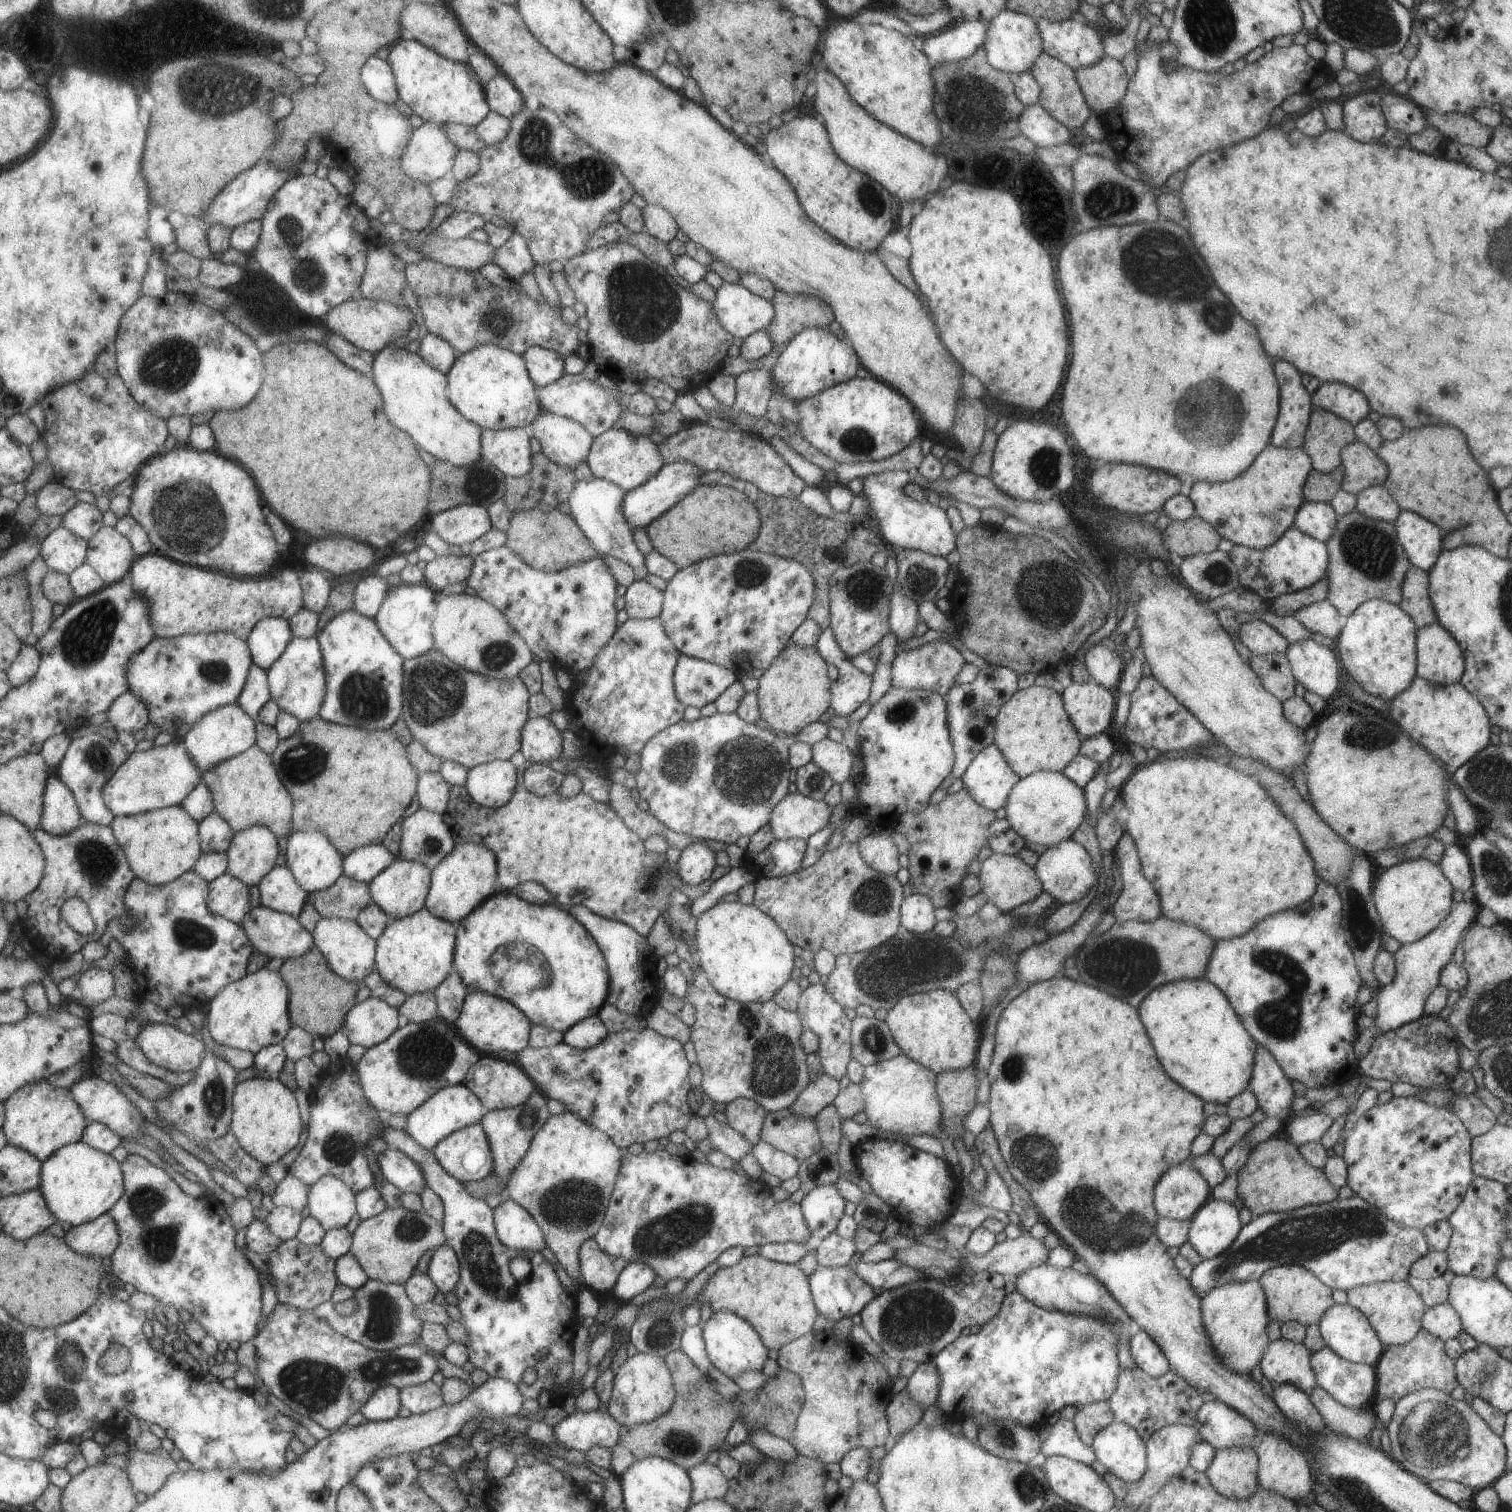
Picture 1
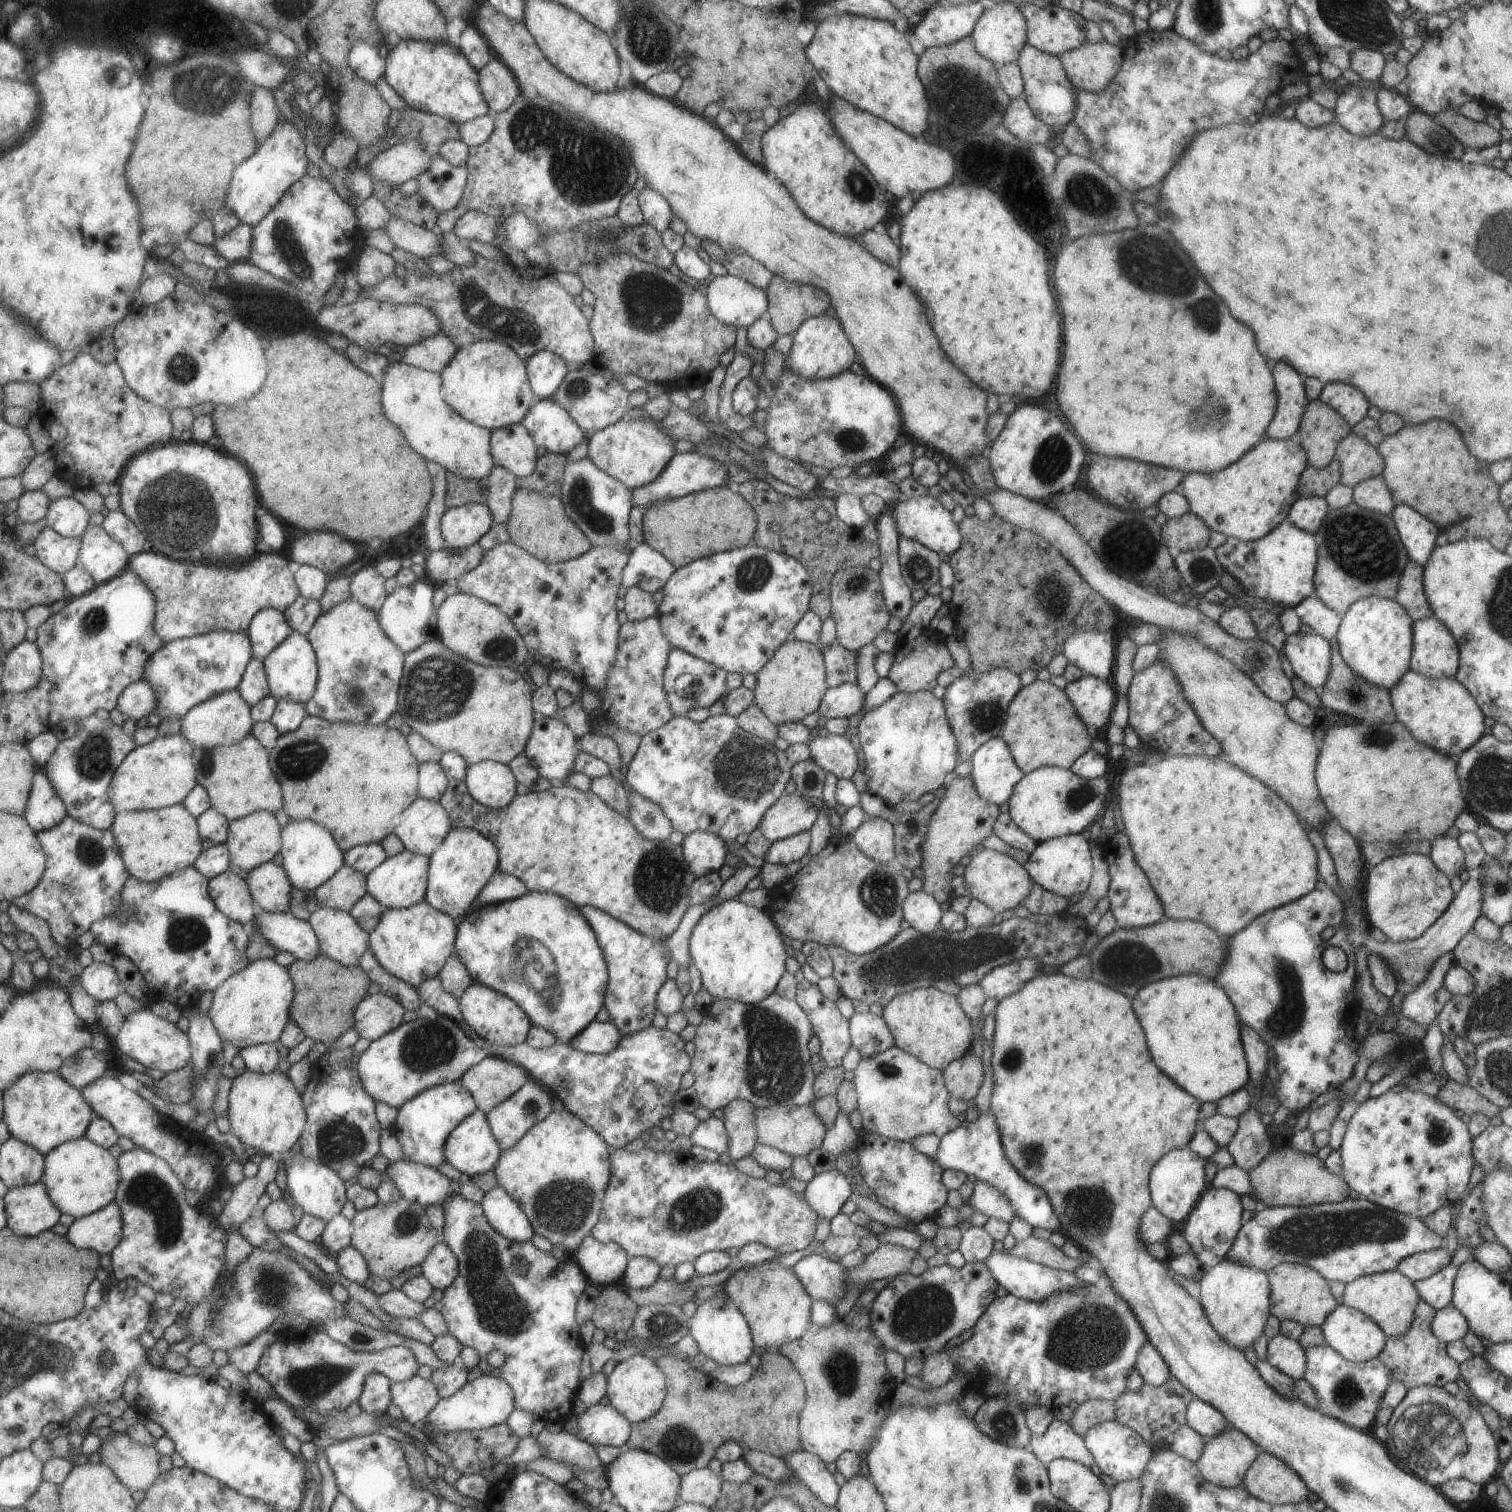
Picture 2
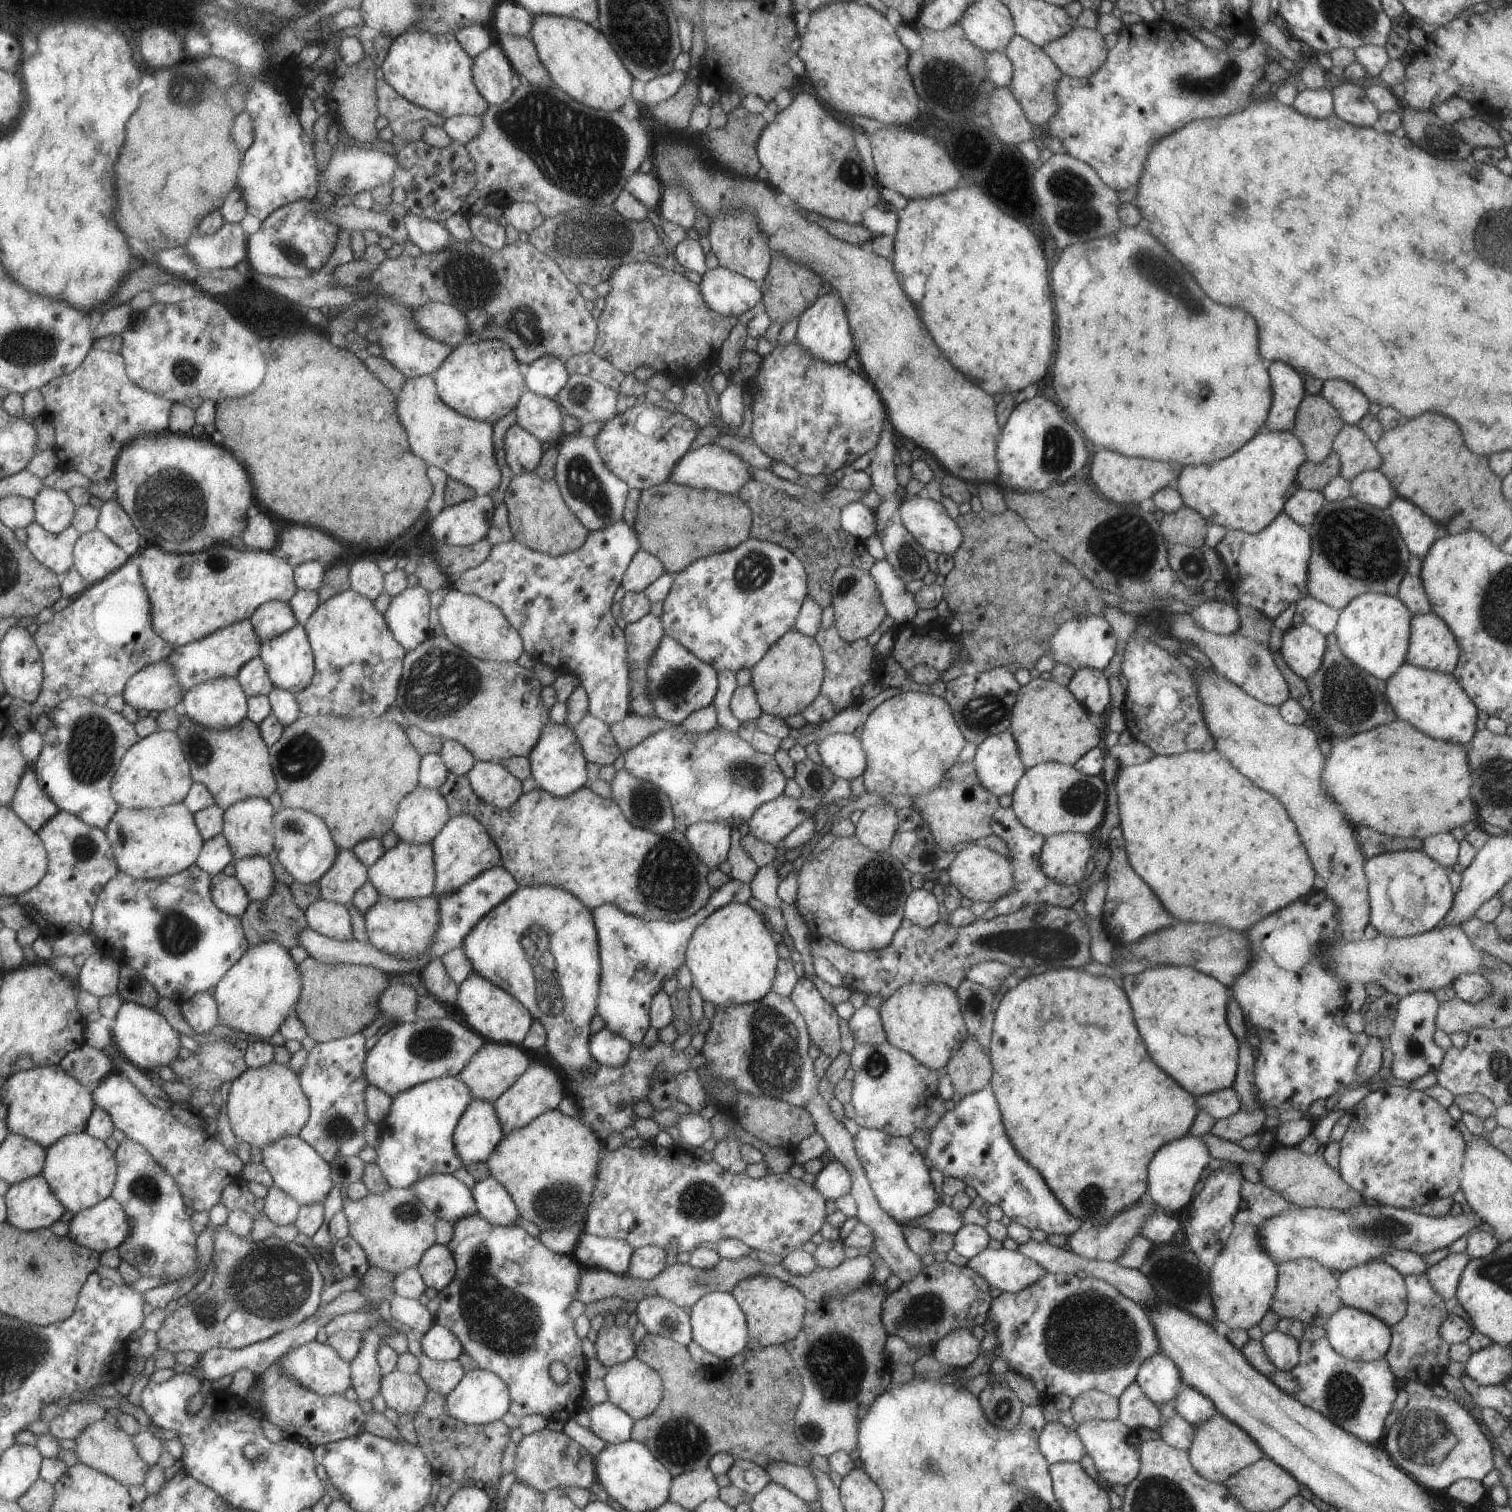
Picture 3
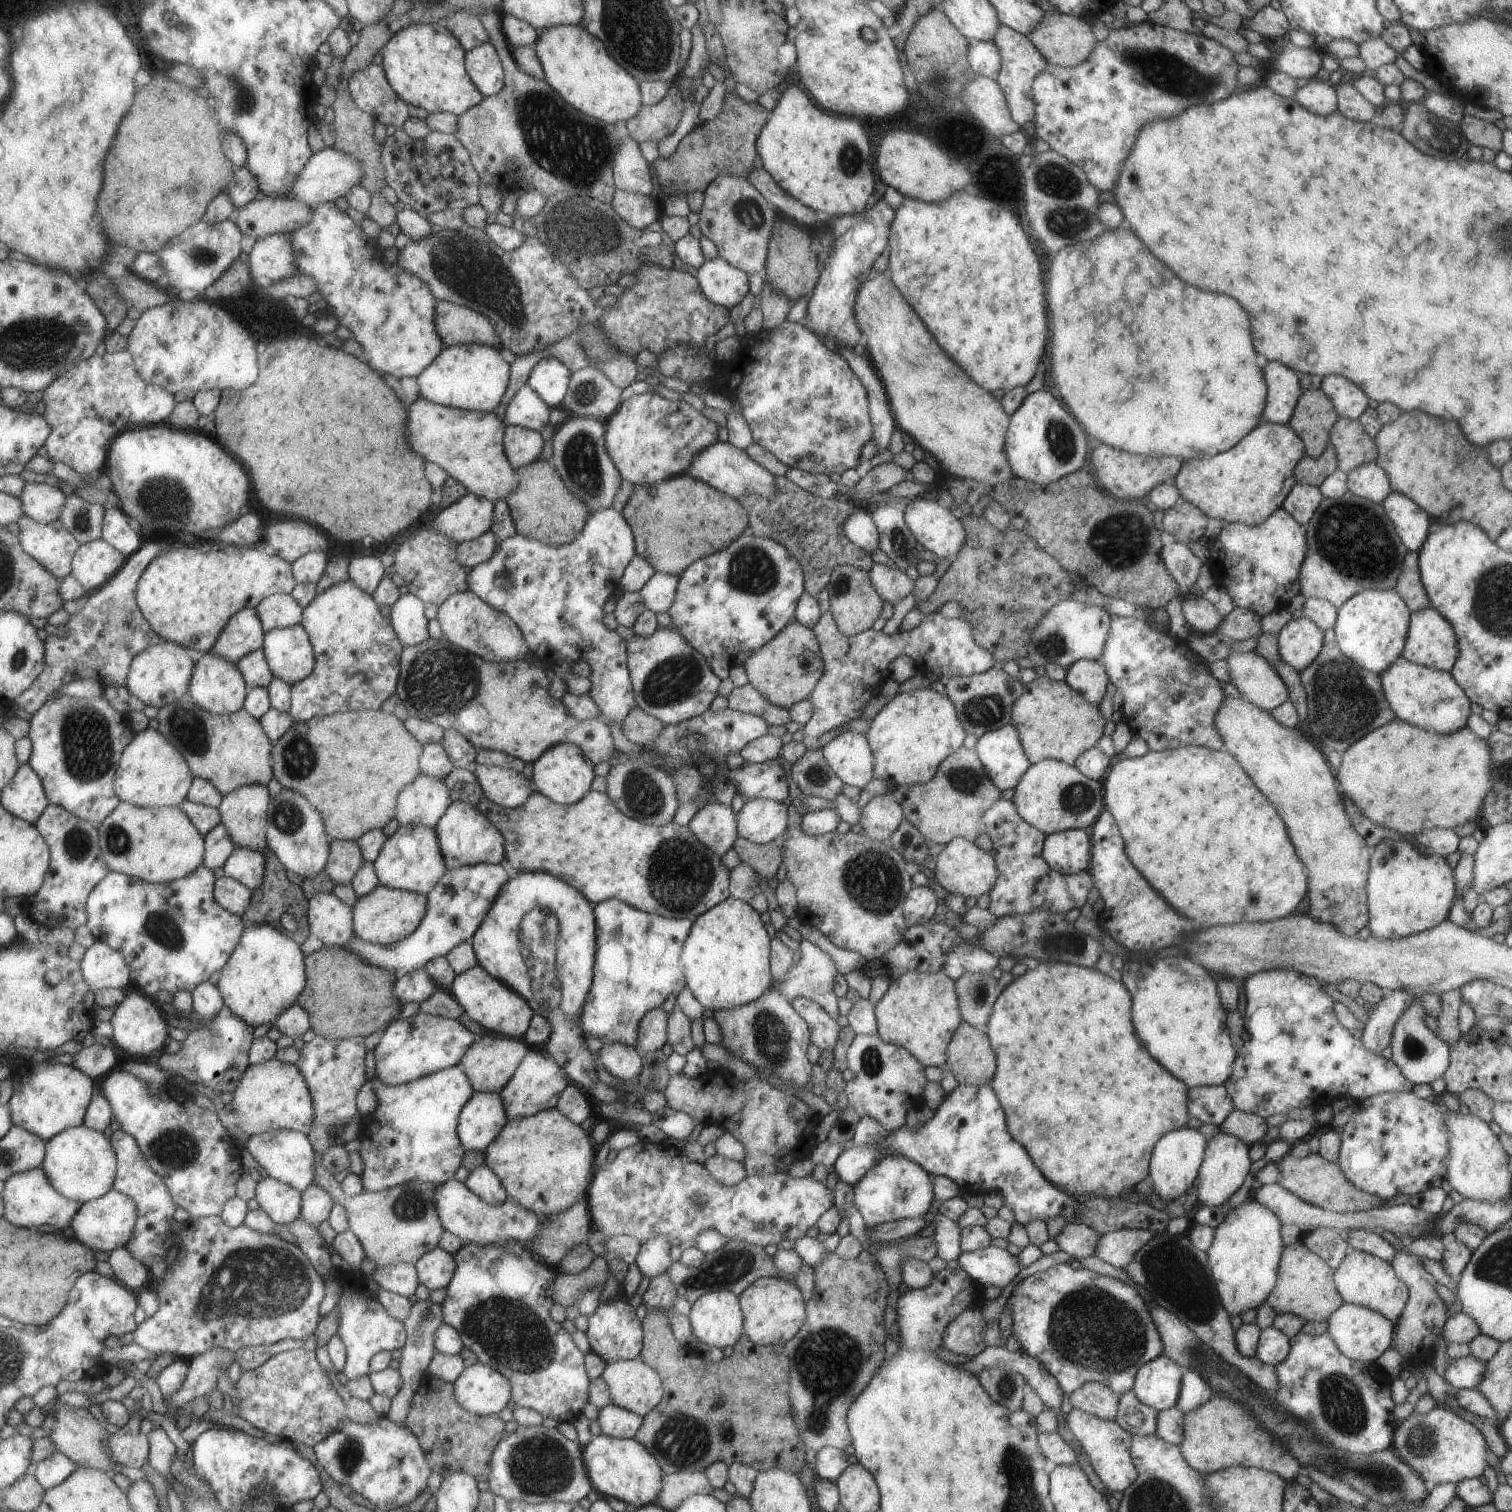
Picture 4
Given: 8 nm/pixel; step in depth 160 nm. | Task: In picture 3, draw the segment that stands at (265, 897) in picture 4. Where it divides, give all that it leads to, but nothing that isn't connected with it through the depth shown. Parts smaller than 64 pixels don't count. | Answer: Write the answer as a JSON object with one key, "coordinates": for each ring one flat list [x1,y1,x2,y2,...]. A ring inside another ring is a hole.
{"coordinates":[[277,881,274,882,274,891,264,901,249,901,240,921,249,946,271,940,287,951,297,945,296,934,307,927,304,911,295,906,289,887]]}

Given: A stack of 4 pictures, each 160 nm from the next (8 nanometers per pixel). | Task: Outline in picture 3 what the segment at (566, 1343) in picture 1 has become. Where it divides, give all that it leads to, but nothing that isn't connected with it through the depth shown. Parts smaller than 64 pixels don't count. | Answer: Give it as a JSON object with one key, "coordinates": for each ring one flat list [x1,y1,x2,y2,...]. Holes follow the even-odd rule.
{"coordinates":[[471,1213,470,1215,457,1219,452,1224,452,1227,452,1237,447,1245,456,1264,456,1273,444,1289,437,1291,436,1296,439,1300,439,1306,433,1315,435,1324,445,1327,457,1337,457,1340,461,1343,462,1352,468,1354,477,1363,479,1369,485,1369,496,1374,505,1383,510,1398,508,1411,517,1419,527,1415,539,1415,547,1422,553,1420,563,1423,568,1418,573,1417,578,1412,579,1402,583,1398,583,1377,586,1374,586,1359,583,1356,583,1352,581,1352,581,1339,577,1336,574,1329,574,1319,567,1314,567,1307,571,1304,572,1300,577,1298,578,1280,582,1267,580,1265,577,1266,565,1254,551,1252,551,1250,541,1244,541,1241,537,1237,529,1235,522,1227,516,1225,508,1227,492,1225,478,1213],[555,1360,562,1362,567,1367,568,1379,564,1384,556,1384,547,1373,549,1364]]}

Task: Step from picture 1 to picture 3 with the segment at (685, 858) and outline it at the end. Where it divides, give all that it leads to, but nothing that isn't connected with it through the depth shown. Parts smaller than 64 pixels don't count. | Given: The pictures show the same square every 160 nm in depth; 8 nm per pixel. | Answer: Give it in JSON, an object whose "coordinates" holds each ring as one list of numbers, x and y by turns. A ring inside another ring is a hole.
{"coordinates":[[701,821,688,826,684,837,698,860,711,870,726,860,731,831,723,821]]}

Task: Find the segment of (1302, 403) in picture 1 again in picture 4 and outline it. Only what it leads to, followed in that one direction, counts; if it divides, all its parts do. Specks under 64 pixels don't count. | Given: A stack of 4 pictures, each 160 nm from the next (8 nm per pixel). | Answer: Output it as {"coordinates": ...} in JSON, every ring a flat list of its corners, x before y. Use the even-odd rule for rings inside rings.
{"coordinates":[[1267,361,1262,373,1266,384,1266,403,1261,421,1287,425,1303,391,1300,385,1303,374,1277,361]]}

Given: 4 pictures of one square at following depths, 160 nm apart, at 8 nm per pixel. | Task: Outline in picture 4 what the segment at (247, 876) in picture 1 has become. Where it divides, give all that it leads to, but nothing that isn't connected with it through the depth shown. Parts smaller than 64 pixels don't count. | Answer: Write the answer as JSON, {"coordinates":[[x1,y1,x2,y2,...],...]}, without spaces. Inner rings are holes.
{"coordinates":[[243,785,221,797,216,808,220,814,220,822,227,829,235,847,262,852,266,843,266,810,269,804,269,793,263,785]]}

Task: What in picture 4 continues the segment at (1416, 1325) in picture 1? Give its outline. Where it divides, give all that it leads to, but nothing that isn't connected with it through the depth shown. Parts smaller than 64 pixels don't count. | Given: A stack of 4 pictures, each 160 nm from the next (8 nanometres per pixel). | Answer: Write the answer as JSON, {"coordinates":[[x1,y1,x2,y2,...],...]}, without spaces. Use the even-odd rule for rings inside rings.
{"coordinates":[[1349,1245,1345,1249,1343,1260,1333,1271,1333,1282,1343,1303,1364,1306,1378,1312,1392,1324,1408,1299,1407,1287,1395,1276,1391,1264]]}

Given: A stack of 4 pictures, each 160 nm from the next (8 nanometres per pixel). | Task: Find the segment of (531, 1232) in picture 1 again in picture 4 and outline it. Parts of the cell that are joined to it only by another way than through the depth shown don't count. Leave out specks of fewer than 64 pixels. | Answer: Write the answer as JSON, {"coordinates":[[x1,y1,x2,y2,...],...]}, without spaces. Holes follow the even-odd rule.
{"coordinates":[[485,1164,482,1167,473,1169,464,1183,477,1198,481,1198,482,1201,491,1206,500,1205,508,1199,499,1178]]}

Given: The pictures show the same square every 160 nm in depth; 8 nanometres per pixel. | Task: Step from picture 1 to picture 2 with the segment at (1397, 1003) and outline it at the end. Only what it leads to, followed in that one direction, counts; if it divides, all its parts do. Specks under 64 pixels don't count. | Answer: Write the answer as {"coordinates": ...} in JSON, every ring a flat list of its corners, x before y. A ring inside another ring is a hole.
{"coordinates":[[1479,866,1477,870,1470,873,1468,880,1462,884,1459,892,1454,894,1453,900,1445,912,1421,936,1413,940,1399,942,1386,939,1385,942,1380,943,1375,941,1368,932,1364,938,1364,946,1368,952,1381,955,1390,966,1396,978,1396,990,1402,994,1402,998,1403,995,1412,993,1422,982,1425,982,1437,958,1443,956,1445,952,1452,951,1481,915,1480,870]]}

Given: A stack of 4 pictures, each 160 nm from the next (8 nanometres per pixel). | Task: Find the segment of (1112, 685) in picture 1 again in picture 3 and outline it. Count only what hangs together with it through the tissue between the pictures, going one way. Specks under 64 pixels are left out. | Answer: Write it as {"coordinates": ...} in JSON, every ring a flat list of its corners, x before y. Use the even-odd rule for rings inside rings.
{"coordinates":[[1081,615,1079,618,1061,623,1049,641,1047,656,1055,663,1070,666,1074,671,1089,667,1098,671,1106,670,1115,654,1115,635,1103,617]]}

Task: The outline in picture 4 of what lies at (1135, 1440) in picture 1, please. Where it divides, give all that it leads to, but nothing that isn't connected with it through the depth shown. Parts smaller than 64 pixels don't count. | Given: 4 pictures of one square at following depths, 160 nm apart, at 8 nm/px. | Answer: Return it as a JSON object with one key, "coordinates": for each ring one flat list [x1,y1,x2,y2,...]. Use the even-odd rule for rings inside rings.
{"coordinates":[[1071,1409,1064,1420,1071,1434,1086,1453,1095,1474,1111,1492,1125,1490,1136,1477,1136,1470,1130,1455,1132,1435,1115,1421,1100,1419,1079,1409]]}

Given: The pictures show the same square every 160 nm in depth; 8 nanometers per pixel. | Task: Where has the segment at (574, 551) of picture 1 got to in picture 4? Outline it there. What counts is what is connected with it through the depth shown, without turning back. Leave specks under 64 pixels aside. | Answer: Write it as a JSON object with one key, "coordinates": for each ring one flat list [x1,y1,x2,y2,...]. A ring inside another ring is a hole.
{"coordinates":[[540,458,514,471,518,481,505,499,511,510,510,515,516,534,549,546,561,546,573,542,590,514,586,504,580,501,578,493,567,490,551,463]]}

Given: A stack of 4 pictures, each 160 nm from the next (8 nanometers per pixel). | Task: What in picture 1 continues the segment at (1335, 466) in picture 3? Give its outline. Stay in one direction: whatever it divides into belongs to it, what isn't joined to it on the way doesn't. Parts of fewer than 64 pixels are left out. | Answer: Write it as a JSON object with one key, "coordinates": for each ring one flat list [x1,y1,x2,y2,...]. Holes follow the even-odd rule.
{"coordinates":[[1342,464,1336,466,1336,469,1330,473,1322,473,1312,468,1302,488,1304,500,1328,503,1335,496,1335,493,1341,490,1343,477]]}

